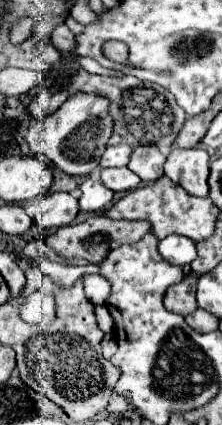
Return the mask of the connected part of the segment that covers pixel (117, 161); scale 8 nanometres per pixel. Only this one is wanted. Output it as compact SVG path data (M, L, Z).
M126 143L106 147L98 167L124 167L130 161L130 153L132 153L132 147Z

